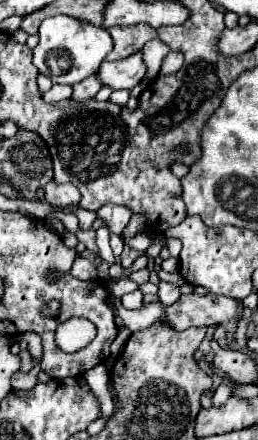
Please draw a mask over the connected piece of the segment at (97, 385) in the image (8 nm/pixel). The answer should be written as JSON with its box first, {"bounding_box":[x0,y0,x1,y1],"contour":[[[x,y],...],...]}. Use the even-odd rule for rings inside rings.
{"bounding_box":[84,364,114,418],"contour":[[[98,364],[98,366],[94,366],[92,370],[84,372],[84,378],[86,378],[90,390],[96,392],[94,396],[100,400],[100,402],[98,402],[100,408],[102,408],[102,410],[100,410],[100,418],[110,418],[110,416],[114,414],[114,400],[112,400],[112,394],[110,394],[110,390],[108,390],[110,378],[108,378],[108,368],[106,368],[106,364]]]}

